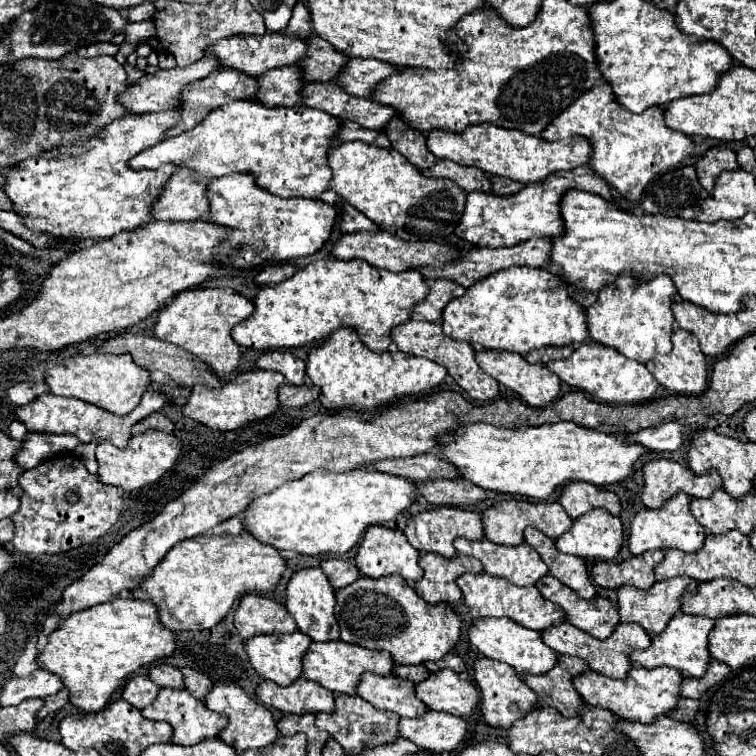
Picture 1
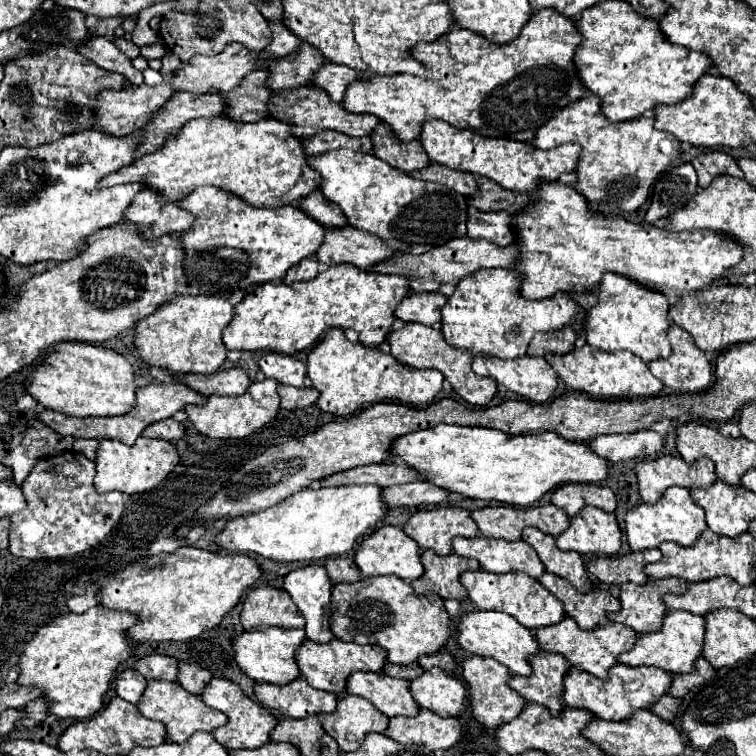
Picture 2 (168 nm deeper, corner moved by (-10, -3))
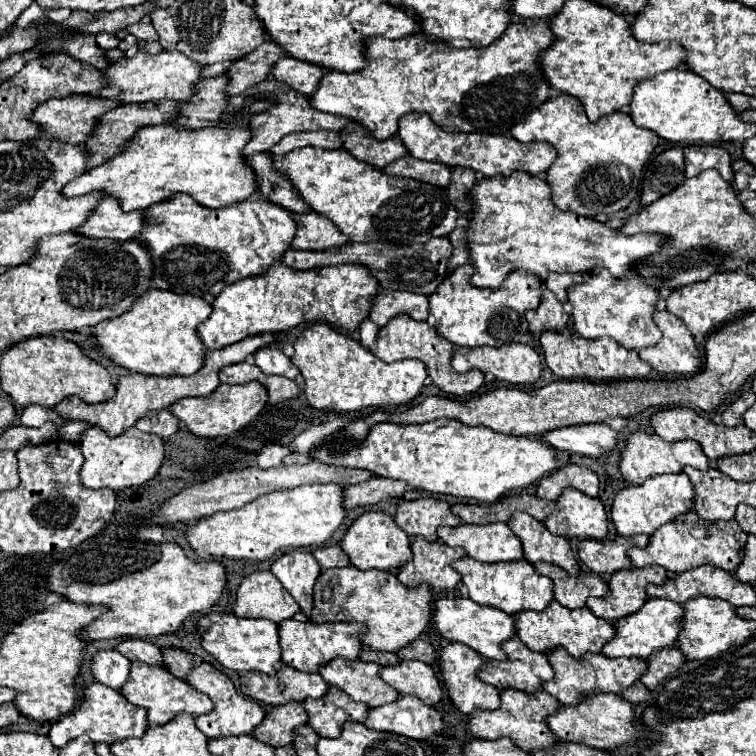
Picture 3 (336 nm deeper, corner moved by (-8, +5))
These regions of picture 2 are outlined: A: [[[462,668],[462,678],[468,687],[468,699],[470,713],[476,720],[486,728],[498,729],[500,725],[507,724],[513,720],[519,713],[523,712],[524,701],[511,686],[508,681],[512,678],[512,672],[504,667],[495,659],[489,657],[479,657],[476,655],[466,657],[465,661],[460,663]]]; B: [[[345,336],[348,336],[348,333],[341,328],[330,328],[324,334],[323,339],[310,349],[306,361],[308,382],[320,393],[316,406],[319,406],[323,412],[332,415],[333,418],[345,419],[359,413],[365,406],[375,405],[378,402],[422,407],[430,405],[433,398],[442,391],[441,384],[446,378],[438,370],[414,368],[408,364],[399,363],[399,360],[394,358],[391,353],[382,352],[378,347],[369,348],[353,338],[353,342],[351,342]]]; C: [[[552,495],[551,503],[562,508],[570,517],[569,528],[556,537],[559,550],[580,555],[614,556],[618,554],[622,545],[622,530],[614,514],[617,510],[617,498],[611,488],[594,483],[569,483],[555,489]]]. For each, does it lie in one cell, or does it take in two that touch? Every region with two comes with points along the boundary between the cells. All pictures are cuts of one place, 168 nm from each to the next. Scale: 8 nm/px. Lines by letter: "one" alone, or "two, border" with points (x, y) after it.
A: one
B: one
C: two, border (613, 513), (595, 505), (587, 505), (579, 513), (570, 517)

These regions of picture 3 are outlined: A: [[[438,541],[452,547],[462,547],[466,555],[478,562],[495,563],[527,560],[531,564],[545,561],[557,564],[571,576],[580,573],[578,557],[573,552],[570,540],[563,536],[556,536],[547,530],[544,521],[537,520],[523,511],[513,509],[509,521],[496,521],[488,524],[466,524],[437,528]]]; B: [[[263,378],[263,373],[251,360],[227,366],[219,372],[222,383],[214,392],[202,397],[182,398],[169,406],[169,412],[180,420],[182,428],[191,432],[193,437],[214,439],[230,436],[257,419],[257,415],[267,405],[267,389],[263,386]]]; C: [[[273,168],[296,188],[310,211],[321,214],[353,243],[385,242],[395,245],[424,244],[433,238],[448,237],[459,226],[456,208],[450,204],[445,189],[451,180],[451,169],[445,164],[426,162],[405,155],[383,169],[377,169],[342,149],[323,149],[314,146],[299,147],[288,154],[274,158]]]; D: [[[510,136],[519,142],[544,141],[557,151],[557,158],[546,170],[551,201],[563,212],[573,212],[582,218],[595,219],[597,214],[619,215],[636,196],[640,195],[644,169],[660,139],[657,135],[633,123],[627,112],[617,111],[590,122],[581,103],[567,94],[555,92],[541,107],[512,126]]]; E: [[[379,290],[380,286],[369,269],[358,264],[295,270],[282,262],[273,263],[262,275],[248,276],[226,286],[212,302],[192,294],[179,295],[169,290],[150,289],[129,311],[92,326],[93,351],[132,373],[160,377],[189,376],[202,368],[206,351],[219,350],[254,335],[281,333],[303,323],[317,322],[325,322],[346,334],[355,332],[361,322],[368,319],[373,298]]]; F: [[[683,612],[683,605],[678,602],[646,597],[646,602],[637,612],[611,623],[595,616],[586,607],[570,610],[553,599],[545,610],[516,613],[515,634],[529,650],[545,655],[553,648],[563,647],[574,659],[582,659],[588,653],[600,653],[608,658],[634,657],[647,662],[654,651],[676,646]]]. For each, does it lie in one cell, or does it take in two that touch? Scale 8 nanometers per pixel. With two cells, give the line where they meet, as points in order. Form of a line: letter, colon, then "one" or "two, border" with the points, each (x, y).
A: two, border (506, 522), (506, 525), (520, 542), (523, 558)
B: two, border (261, 381), (254, 380), (243, 384), (222, 383)
C: two, border (381, 171), (388, 175), (410, 177), (443, 188)
D: one
E: two, border (210, 302), (210, 313), (195, 329), (200, 342), (206, 350)
F: two, border (612, 623), (614, 633), (600, 649), (600, 652)

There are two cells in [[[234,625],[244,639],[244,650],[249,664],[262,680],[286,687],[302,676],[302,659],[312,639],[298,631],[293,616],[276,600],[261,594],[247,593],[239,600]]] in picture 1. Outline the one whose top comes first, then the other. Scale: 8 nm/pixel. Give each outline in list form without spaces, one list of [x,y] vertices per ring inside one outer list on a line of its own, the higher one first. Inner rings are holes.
[[[243,594],[234,615],[235,629],[242,639],[256,635],[284,635],[298,630],[293,616],[283,604],[261,594]]]
[[[297,630],[284,635],[249,637],[249,639],[244,639],[244,650],[246,657],[249,658],[249,664],[253,667],[254,672],[262,677],[262,680],[273,681],[280,687],[286,687],[302,676],[302,659],[311,642],[310,637]]]

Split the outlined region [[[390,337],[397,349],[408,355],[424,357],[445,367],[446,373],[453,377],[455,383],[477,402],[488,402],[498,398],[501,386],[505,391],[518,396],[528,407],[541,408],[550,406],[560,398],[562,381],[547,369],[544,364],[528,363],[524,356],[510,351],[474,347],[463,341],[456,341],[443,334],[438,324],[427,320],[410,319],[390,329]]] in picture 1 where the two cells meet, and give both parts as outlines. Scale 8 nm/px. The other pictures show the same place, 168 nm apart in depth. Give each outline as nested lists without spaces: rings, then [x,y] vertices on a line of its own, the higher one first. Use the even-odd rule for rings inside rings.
[[[410,319],[390,329],[390,337],[399,351],[415,357],[424,357],[445,367],[446,373],[453,377],[455,383],[466,391],[471,399],[477,402],[488,402],[498,398],[501,385],[487,373],[481,372],[475,361],[476,347],[445,336],[440,325],[428,323],[427,320]]]
[[[477,347],[475,361],[480,367],[481,372],[487,373],[490,377],[497,380],[498,384],[504,386],[505,391],[518,396],[528,407],[541,408],[550,406],[557,398],[560,398],[562,381],[547,369],[544,364],[528,363],[524,356],[510,351],[485,349]]]

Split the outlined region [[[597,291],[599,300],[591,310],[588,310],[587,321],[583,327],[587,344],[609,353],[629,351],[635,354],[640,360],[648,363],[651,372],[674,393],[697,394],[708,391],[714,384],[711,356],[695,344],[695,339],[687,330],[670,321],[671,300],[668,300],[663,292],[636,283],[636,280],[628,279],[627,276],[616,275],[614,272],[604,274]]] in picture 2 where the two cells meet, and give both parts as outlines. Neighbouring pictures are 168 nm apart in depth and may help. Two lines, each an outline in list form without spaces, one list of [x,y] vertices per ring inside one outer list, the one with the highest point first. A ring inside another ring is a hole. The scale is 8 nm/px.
[[[614,272],[604,274],[597,291],[599,300],[588,310],[583,327],[587,344],[609,353],[629,351],[645,363],[672,355],[667,338],[667,331],[673,324],[669,318],[671,300],[663,292]]]
[[[672,324],[667,331],[667,338],[672,348],[672,355],[648,363],[651,372],[674,393],[697,394],[698,392],[708,391],[710,386],[714,384],[715,379],[710,361],[711,356],[701,350],[695,344],[695,339],[691,337],[691,334],[680,326]]]

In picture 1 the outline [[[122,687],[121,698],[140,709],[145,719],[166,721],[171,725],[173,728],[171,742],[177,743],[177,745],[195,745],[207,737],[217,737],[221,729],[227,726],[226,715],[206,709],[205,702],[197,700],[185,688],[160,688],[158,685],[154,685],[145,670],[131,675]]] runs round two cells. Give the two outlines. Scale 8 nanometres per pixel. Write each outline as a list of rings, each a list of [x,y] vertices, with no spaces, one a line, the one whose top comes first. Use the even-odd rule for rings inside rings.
[[[145,670],[131,675],[122,687],[121,698],[137,709],[143,709],[143,706],[151,704],[160,689],[158,685],[154,685],[153,681],[149,680]]]
[[[160,688],[154,701],[143,706],[140,711],[145,719],[169,723],[173,728],[171,742],[184,746],[195,745],[207,737],[217,737],[217,734],[227,726],[228,722],[226,715],[206,709],[205,702],[197,700],[185,688]]]

